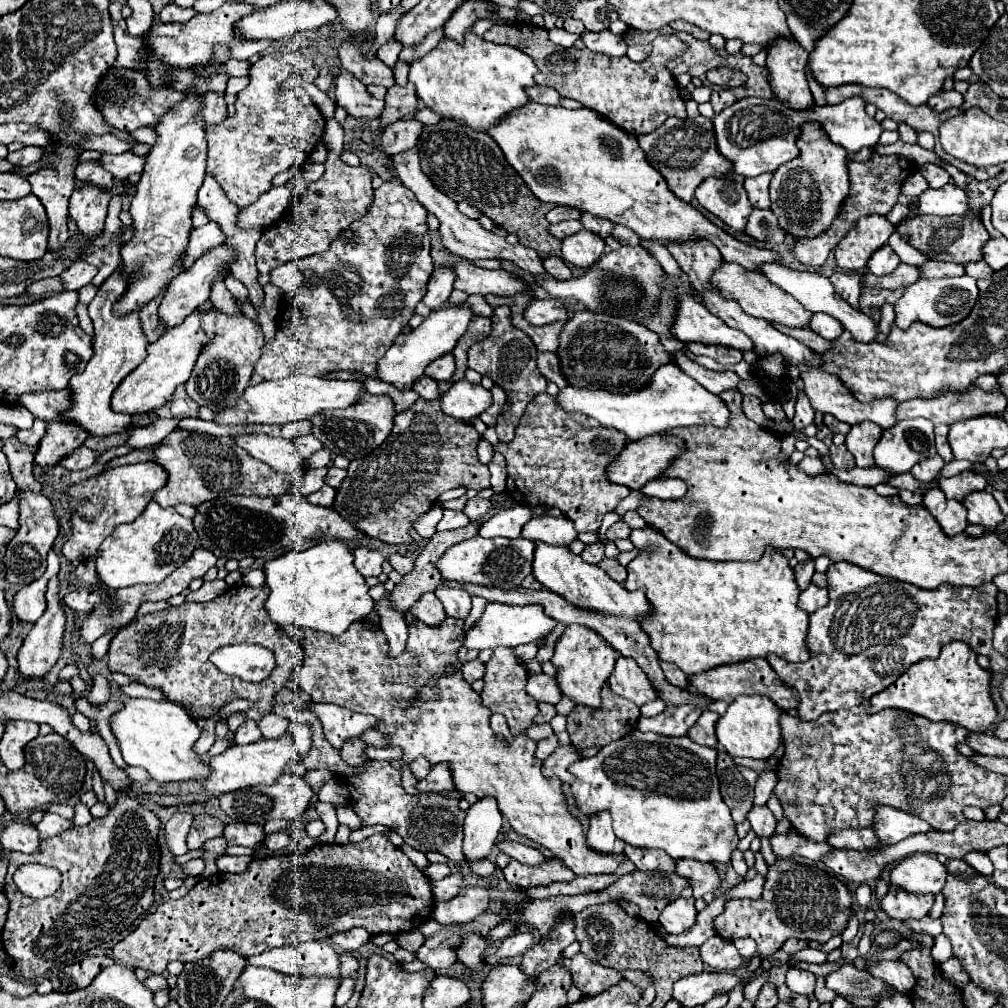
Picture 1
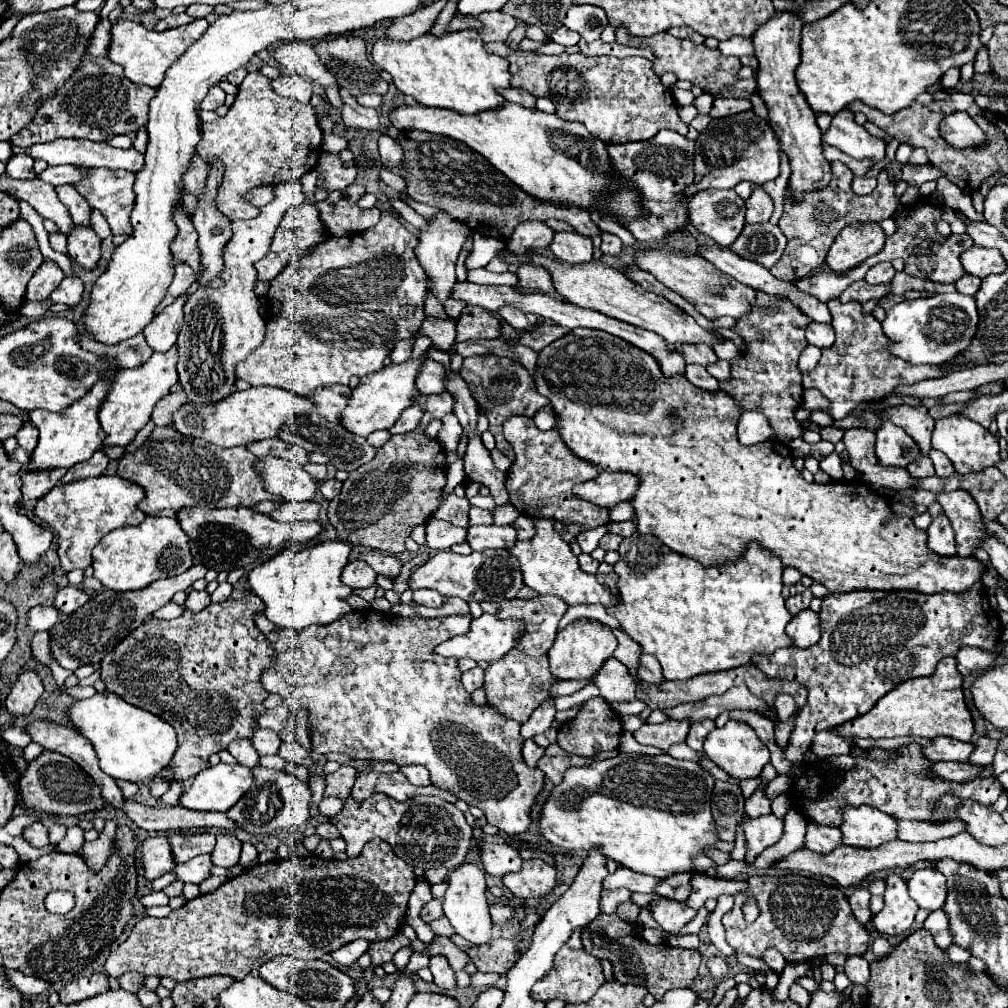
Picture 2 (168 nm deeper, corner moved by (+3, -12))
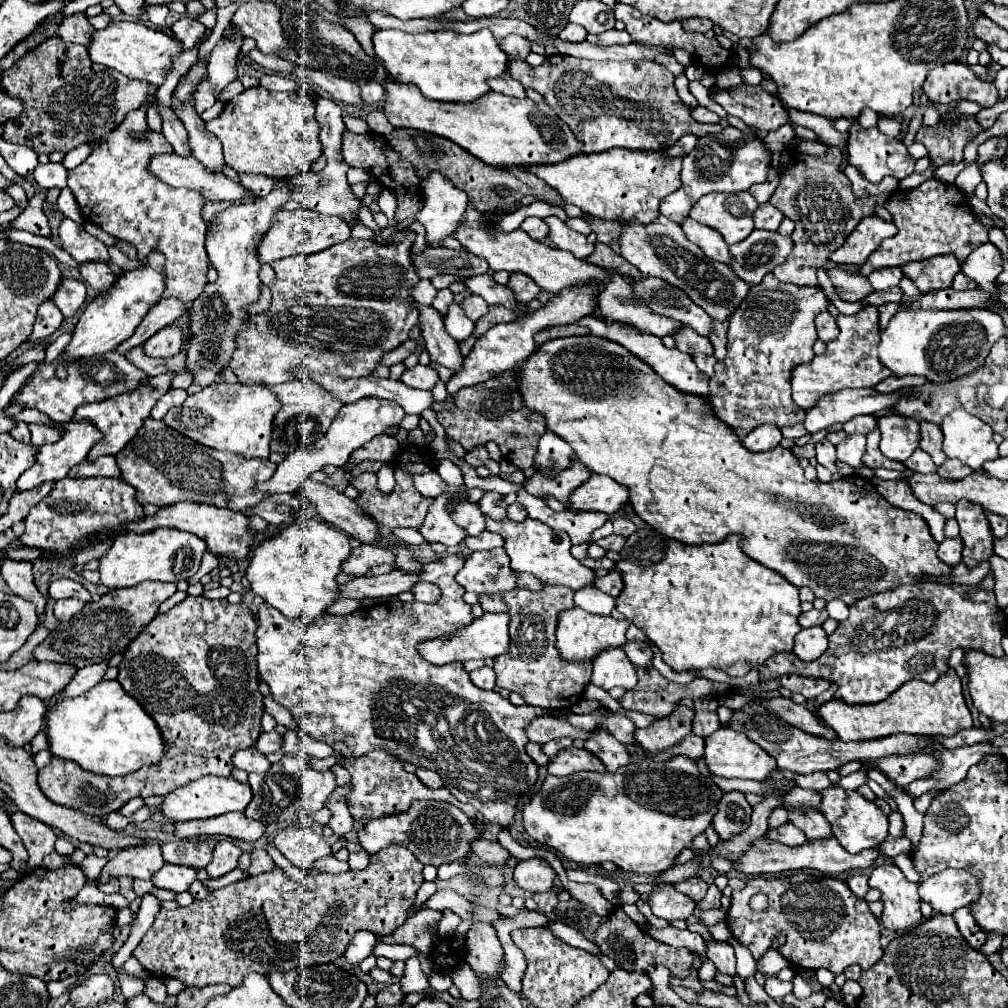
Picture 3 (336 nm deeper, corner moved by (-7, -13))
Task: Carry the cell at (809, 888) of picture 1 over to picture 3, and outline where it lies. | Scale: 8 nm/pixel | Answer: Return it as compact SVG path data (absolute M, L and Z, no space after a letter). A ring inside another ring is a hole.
M817 875L805 883L793 883L793 877L747 879L745 889L733 891L731 895L727 927L755 959L771 947L779 933L785 933L785 945L779 947L779 953L785 955L785 959L789 959L795 967L811 971L825 967L839 975L853 963L867 969L883 957L879 943L879 921L871 915L863 899L855 899L855 895L851 895L847 883L829 875ZM755 893L765 893L769 897L769 909L761 915L751 913L749 909L749 899Z

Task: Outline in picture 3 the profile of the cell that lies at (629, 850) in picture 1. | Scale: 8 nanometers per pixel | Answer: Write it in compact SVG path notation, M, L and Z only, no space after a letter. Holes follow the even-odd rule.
M693 877L693 879L687 879L683 883L677 883L675 889L685 893L687 897L691 897L693 901L701 901L705 897L705 893L707 893L707 883L703 879L699 879L699 877Z

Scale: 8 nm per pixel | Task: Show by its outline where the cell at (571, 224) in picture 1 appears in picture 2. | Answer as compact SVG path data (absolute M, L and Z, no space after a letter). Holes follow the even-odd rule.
M537 220L521 222L513 230L513 234L505 242L505 246L507 246L507 250L521 256L535 248L547 248L551 244L551 238L553 238L553 230L545 222L537 222Z

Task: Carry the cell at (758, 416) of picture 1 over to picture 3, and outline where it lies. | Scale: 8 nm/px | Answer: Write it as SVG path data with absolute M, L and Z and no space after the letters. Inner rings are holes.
M765 423L765 425L759 425L755 427L745 439L743 439L743 445L749 449L749 451L769 451L773 447L779 445L781 441L781 429L771 425L771 423Z

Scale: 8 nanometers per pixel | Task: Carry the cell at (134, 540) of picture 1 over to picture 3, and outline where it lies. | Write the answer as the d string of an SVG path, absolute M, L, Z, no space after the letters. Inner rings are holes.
M159 527L149 533L129 531L115 537L113 547L99 559L101 583L107 585L109 589L117 589L117 587L135 587L143 581L187 581L191 575L197 573L203 553L205 553L203 539L179 529Z

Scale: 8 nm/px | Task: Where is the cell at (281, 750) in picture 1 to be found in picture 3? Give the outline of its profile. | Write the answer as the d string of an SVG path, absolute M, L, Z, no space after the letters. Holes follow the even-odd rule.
M205 775L203 779L197 779L185 787L179 787L179 791L173 791L163 801L163 813L173 821L189 821L189 819L207 819L217 817L229 811L245 811L245 807L251 801L251 787L249 783L239 783L233 777L217 777L217 775Z

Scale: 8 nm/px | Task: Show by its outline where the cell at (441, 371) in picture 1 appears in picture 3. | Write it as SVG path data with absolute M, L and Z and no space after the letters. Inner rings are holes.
M415 365L413 369L405 369L405 373L401 375L401 381L409 387L431 391L435 387L435 383L439 381L439 373L431 365L427 365L427 367Z

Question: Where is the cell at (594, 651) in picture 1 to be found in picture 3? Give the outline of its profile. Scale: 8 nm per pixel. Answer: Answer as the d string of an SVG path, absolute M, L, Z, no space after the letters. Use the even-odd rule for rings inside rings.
M579 607L569 609L565 613L559 613L559 623L557 623L557 651L563 661L591 661L599 653L611 649L611 647L623 647L627 643L625 631L631 623L627 619L617 621L609 615L593 615L587 613Z

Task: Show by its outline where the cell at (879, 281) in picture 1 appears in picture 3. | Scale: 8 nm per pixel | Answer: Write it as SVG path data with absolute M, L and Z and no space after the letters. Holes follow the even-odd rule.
M835 267L829 269L827 273L829 273L831 281L833 281L833 287L837 289L837 295L843 301L861 301L861 299L865 299L867 295L873 293L873 287L867 281L867 277L845 273L845 271L835 269Z

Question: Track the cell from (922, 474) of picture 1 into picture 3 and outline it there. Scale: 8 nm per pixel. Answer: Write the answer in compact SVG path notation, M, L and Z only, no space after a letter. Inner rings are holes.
M917 449L917 451L911 455L911 459L907 459L905 467L911 469L911 471L919 471L919 473L935 473L935 471L937 471L937 465L935 465L935 463L931 461L931 457L929 457L925 451L921 451L921 449Z

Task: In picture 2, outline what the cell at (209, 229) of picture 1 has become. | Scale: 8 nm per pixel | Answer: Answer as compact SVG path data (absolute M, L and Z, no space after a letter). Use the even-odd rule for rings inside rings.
M177 264L177 266L175 266L173 282L169 284L169 290L167 290L165 298L161 300L161 306L157 306L157 314L159 314L165 306L173 304L181 294L187 294L187 290L191 288L193 280L195 280L195 278L193 278L193 270L191 270L187 264Z

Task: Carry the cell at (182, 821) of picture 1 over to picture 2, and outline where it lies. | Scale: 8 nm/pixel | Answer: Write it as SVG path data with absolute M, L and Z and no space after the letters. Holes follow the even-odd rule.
M151 836L141 844L141 862L143 862L143 870L145 870L145 878L151 882L159 876L163 876L165 872L169 872L175 862L173 862L173 854L169 848L169 842L165 836Z

